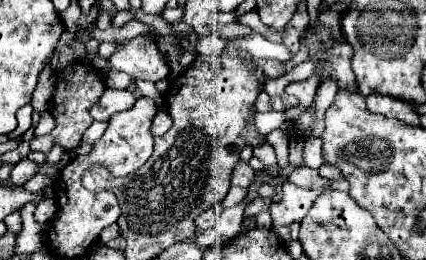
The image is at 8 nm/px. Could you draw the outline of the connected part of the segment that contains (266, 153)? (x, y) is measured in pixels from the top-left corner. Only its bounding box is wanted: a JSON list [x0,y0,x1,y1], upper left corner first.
[254,143,276,177]

